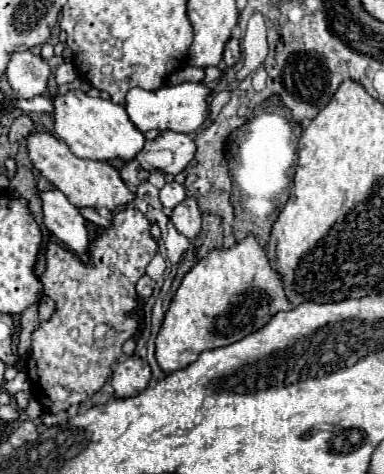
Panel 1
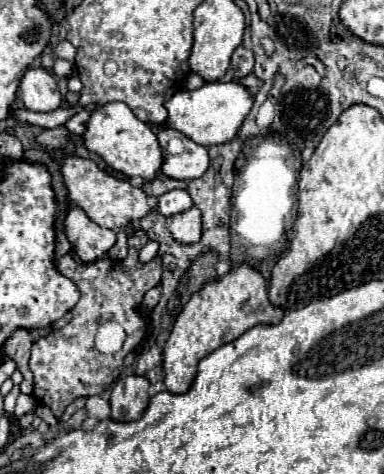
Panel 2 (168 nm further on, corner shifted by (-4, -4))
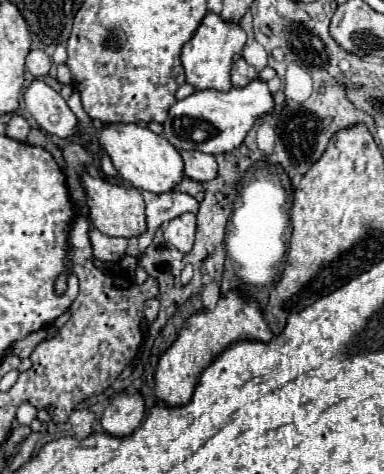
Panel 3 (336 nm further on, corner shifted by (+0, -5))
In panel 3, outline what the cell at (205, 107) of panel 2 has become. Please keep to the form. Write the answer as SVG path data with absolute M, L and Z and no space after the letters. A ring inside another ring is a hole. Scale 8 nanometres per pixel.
M255 78L253 82L249 82L243 88L233 86L229 92L197 90L195 94L187 96L183 100L177 100L169 108L169 118L163 122L163 128L165 128L165 136L171 140L171 144L177 150L199 150L199 152L207 152L207 154L223 154L223 152L231 152L233 148L237 148L243 142L243 138L247 136L247 132L251 130L253 122L271 110L273 110L273 96L271 96L267 84ZM175 122L179 122L179 130L175 130ZM197 126L213 128L213 130L209 130L209 136L203 142L191 140L191 132Z

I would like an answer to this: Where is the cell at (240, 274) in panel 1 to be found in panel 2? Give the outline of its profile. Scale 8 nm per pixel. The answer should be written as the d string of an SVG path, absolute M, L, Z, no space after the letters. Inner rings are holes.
M243 263L237 269L231 269L223 279L207 283L199 293L191 297L191 301L179 313L171 335L163 347L163 371L165 371L165 387L169 393L181 395L187 393L195 375L197 363L219 349L225 343L235 341L247 329L263 323L279 323L283 319L283 309L273 307L267 297L267 283L263 275Z

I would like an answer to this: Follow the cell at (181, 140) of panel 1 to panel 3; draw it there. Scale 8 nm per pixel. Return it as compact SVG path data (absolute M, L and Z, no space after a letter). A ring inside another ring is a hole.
M181 150L179 152L181 158L183 158L183 174L191 180L197 180L197 182L207 182L211 178L217 176L217 162L215 162L215 156L211 154L203 154L199 150Z

